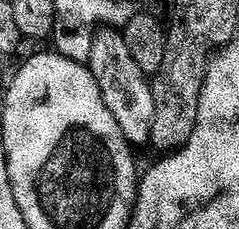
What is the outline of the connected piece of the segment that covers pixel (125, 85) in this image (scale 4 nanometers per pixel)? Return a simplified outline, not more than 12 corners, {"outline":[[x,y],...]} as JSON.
{"outline":[[98,30],[86,65],[129,146],[147,147],[154,96],[123,33]]}

